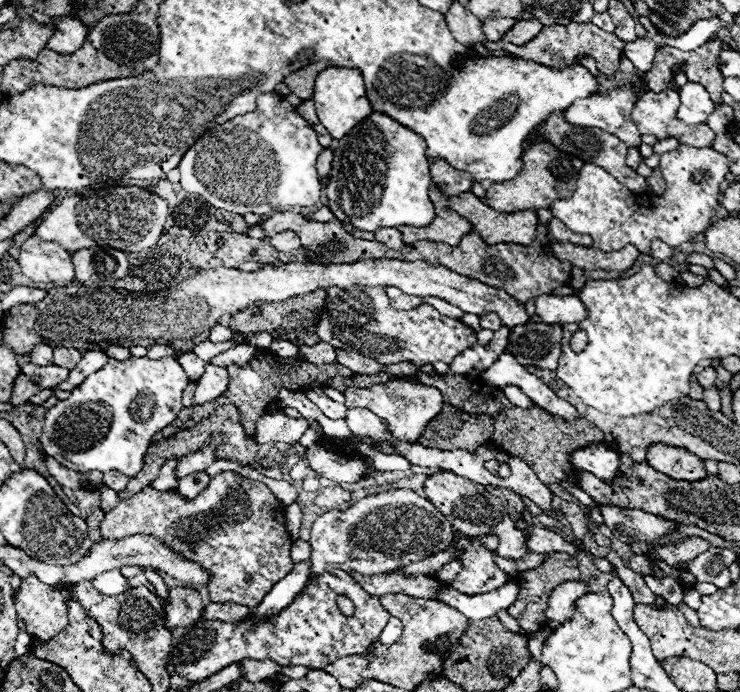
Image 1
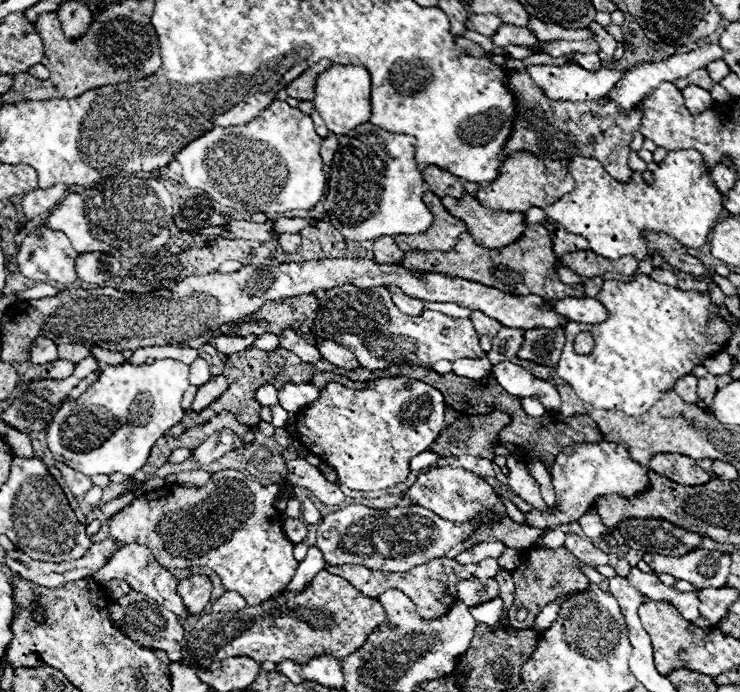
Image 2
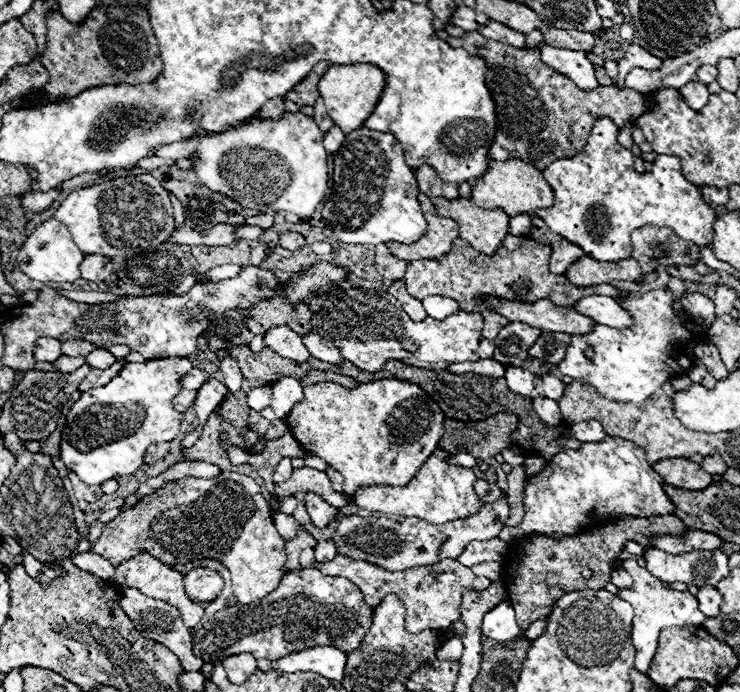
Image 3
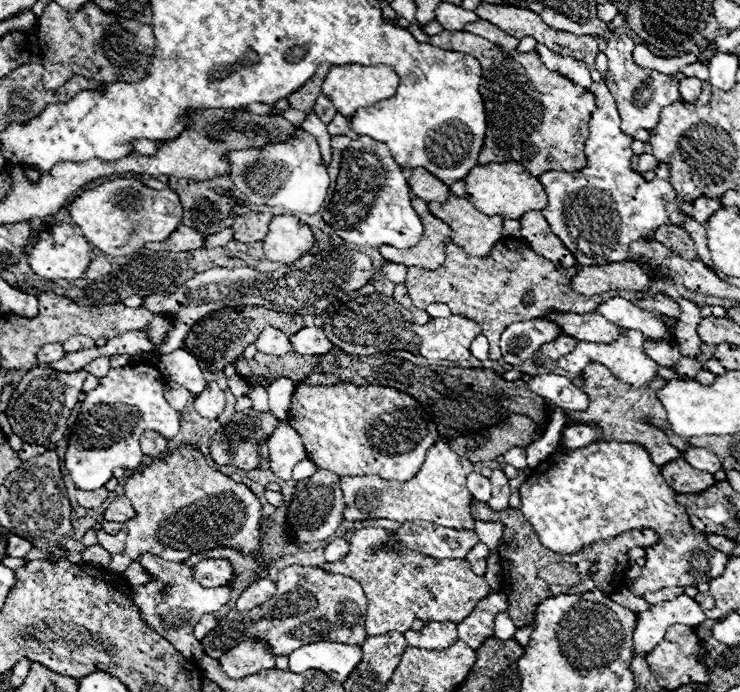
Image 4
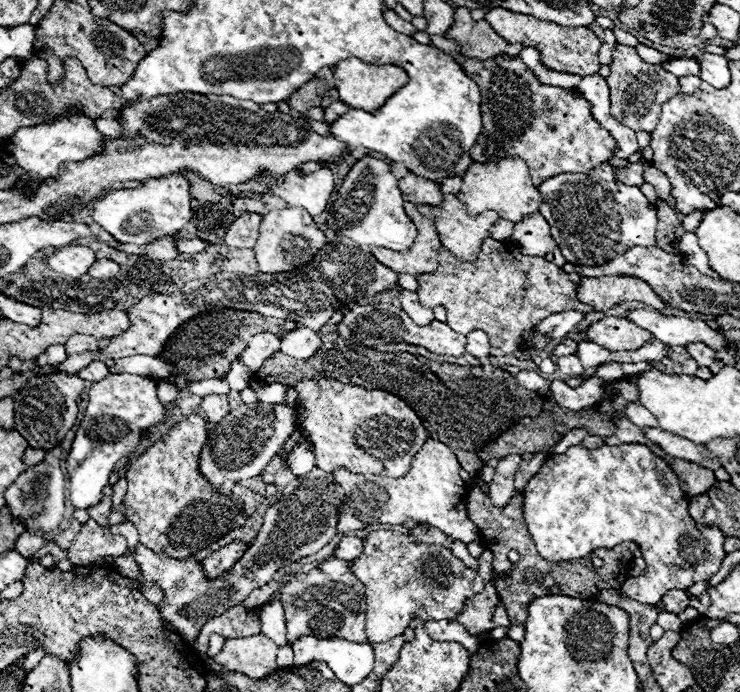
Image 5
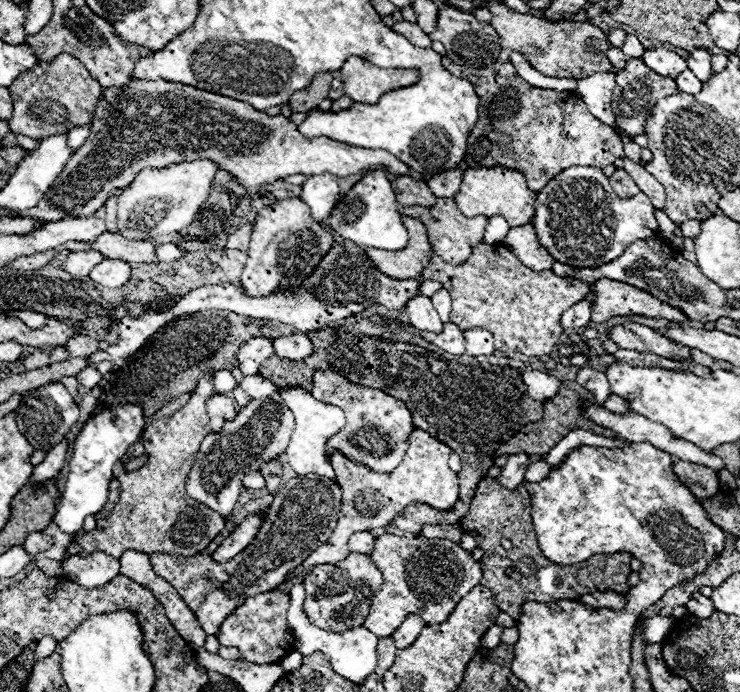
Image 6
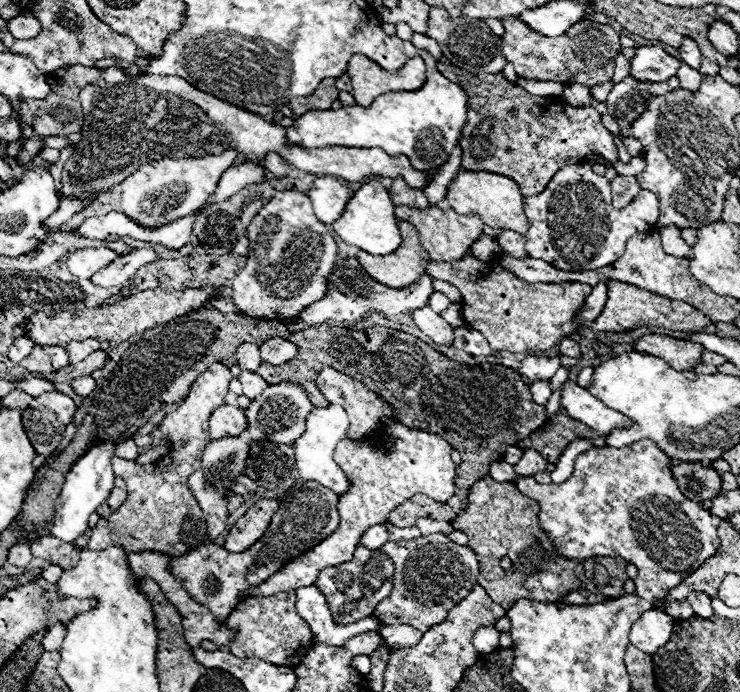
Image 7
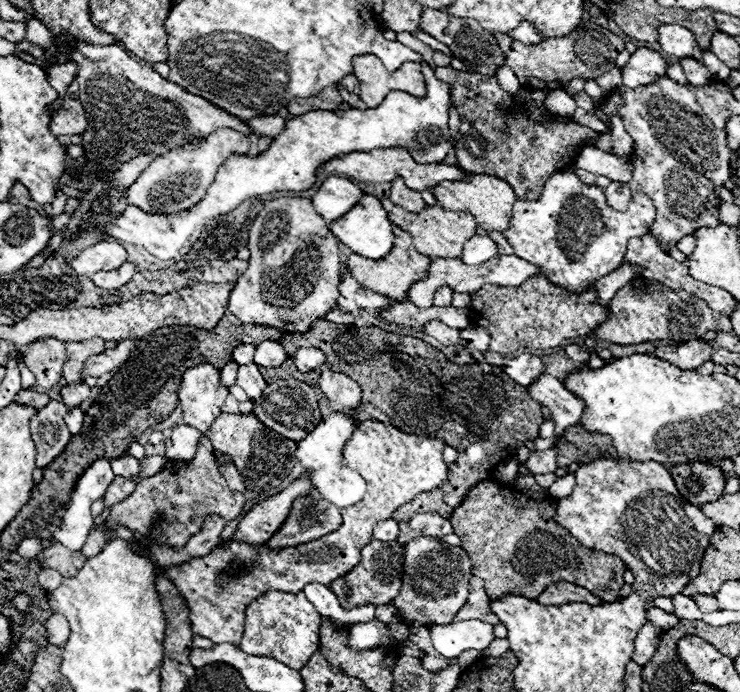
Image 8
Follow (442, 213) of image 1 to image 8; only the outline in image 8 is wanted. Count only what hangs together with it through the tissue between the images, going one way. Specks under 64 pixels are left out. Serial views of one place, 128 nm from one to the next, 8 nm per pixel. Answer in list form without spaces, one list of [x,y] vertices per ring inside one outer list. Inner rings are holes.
[[[394,226],[394,246],[392,252],[388,252],[388,256],[384,256],[384,260],[364,260],[362,256],[354,256],[350,254],[350,258],[346,260],[346,270],[366,288],[392,298],[392,300],[404,300],[408,296],[408,290],[414,282],[424,280],[428,276],[428,266],[430,266],[430,258],[428,256],[420,256],[412,244],[412,236],[408,232],[402,232],[398,226]]]

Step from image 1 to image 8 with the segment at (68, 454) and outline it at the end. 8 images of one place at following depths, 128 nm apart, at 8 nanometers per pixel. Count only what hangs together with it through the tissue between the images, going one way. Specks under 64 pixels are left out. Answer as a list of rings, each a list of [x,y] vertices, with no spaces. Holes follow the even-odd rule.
[[[96,460],[78,480],[72,500],[62,518],[60,530],[54,532],[54,540],[64,544],[72,552],[80,552],[86,536],[94,524],[90,506],[94,500],[102,498],[114,480],[114,472],[108,460]]]

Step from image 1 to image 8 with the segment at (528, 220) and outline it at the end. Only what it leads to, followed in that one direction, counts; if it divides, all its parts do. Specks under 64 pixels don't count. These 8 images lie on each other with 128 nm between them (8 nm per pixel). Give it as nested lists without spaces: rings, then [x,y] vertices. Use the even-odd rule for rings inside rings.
[[[394,206],[394,210],[388,212],[388,218],[394,226],[412,234],[414,248],[432,260],[434,258],[460,258],[464,242],[476,234],[476,226],[478,226],[476,220],[468,212],[452,212],[440,206],[426,206],[420,214],[408,212],[402,206]]]

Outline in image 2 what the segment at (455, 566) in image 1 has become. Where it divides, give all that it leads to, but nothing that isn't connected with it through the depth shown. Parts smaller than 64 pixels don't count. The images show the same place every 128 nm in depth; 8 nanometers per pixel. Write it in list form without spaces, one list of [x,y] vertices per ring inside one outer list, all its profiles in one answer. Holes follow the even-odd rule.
[[[478,542],[470,550],[464,550],[456,556],[460,564],[476,564],[484,558],[500,558],[504,554],[506,546],[502,542]]]

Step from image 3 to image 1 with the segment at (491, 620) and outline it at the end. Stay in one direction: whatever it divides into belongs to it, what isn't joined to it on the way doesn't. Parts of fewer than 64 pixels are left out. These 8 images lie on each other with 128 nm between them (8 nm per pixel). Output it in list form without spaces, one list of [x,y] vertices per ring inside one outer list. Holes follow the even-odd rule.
[[[510,580],[502,588],[496,588],[492,592],[480,594],[480,596],[466,596],[466,594],[460,594],[458,590],[454,590],[452,586],[446,586],[438,594],[438,600],[454,606],[458,612],[468,616],[470,620],[484,620],[484,618],[496,616],[498,610],[514,604],[516,594],[518,594],[518,584],[514,580]]]

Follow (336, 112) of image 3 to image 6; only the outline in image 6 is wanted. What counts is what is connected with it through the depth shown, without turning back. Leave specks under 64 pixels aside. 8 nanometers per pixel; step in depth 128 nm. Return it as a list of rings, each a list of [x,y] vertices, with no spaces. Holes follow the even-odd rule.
[[[350,56],[338,72],[344,82],[344,94],[354,102],[376,104],[376,100],[390,90],[412,86],[420,80],[418,70],[396,70],[396,68],[378,68],[368,60]]]

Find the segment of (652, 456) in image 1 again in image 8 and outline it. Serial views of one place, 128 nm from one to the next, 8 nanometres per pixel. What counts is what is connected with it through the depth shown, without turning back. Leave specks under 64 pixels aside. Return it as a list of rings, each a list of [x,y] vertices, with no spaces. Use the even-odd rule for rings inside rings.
[[[678,464],[670,468],[670,474],[678,486],[678,492],[690,504],[708,504],[724,492],[724,472],[712,464]]]

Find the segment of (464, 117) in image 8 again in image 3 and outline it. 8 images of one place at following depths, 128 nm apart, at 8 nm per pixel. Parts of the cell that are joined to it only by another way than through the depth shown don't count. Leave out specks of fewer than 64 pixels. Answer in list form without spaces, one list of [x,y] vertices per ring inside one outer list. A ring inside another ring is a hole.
[[[466,32],[462,38],[450,36],[446,42],[486,62],[485,82],[496,104],[498,118],[492,148],[488,150],[490,160],[504,162],[520,158],[542,170],[554,160],[574,158],[584,148],[596,118],[608,116],[620,128],[630,118],[638,118],[644,112],[644,100],[636,90],[600,86],[596,92],[584,92],[570,78],[548,68],[536,48],[512,48],[510,44],[488,40],[478,32]]]

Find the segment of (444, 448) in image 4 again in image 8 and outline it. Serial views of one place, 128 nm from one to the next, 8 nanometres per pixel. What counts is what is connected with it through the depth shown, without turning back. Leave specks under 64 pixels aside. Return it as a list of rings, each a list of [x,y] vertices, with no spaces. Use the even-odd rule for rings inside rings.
[[[366,420],[354,430],[352,438],[342,450],[342,462],[366,480],[366,494],[358,504],[342,508],[344,522],[336,532],[330,532],[320,540],[282,550],[270,550],[266,544],[252,546],[240,540],[226,540],[204,558],[196,558],[182,566],[158,568],[158,574],[168,576],[184,596],[190,610],[194,636],[210,638],[214,644],[230,642],[238,646],[244,634],[246,606],[258,596],[270,590],[300,592],[310,582],[330,584],[336,578],[346,576],[360,562],[362,548],[372,542],[376,522],[392,518],[392,514],[402,504],[408,504],[416,494],[430,492],[448,482],[446,464],[442,460],[444,446],[446,444],[438,438],[404,434],[392,424]],[[234,562],[250,564],[250,568],[246,572],[226,574],[226,568]]]

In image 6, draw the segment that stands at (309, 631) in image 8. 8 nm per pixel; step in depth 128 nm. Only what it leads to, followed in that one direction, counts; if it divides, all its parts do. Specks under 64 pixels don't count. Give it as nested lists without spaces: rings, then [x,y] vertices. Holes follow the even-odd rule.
[[[270,590],[248,598],[242,606],[238,606],[220,626],[220,644],[236,646],[240,650],[240,658],[254,664],[272,664],[290,654],[294,648],[294,634],[286,620],[286,612],[290,606],[288,592]]]

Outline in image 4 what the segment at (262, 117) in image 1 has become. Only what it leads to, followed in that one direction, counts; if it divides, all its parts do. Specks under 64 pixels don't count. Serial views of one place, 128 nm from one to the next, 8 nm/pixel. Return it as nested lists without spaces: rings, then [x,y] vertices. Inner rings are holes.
[[[298,130],[296,136],[290,142],[270,142],[264,150],[240,150],[240,152],[230,152],[228,154],[232,170],[230,170],[230,178],[234,180],[236,188],[240,188],[240,192],[246,194],[248,202],[258,204],[258,206],[282,206],[288,212],[302,212],[302,214],[316,214],[322,212],[328,188],[330,188],[330,178],[326,172],[326,166],[322,164],[322,156],[320,156],[320,148],[318,142],[312,134]],[[132,140],[132,146],[138,154],[144,154],[144,156],[152,156],[156,152],[156,142],[152,140]]]

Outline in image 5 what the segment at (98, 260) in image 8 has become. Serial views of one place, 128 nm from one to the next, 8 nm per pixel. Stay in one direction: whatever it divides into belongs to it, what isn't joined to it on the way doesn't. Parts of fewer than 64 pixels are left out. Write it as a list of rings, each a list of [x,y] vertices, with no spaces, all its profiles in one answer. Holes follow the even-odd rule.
[[[62,246],[58,248],[50,258],[48,258],[48,266],[54,272],[66,274],[70,278],[80,278],[88,272],[88,268],[96,262],[96,256],[90,248],[84,246]]]

